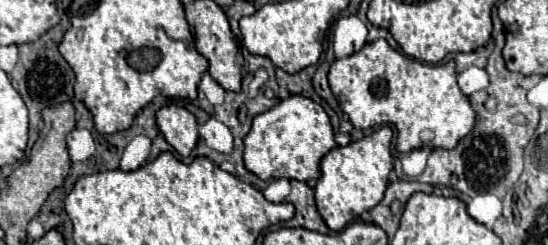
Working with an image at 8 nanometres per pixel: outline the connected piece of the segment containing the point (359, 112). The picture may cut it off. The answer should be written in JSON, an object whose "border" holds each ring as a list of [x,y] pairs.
{"border":[[[376,40],[366,44],[360,52],[336,60],[330,66],[328,80],[330,88],[334,90],[334,98],[338,100],[342,112],[348,114],[350,122],[358,130],[368,130],[372,126],[394,126],[398,130],[398,152],[410,152],[423,146],[431,148],[444,148],[454,150],[456,144],[472,132],[474,128],[474,110],[468,102],[468,96],[464,96],[456,84],[456,70],[454,60],[448,60],[444,64],[422,64],[394,48],[386,40]]]}

